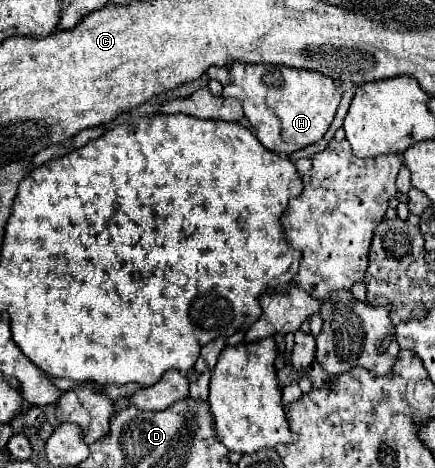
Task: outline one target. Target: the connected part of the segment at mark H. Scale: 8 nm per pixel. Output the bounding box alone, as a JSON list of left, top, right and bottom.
[223,61,343,155]

